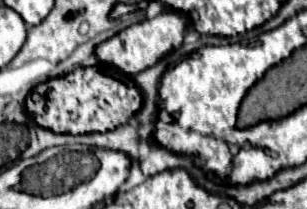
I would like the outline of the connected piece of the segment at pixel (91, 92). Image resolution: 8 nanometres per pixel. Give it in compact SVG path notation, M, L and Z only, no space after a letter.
M101 66L77 68L63 78L47 80L47 82L39 84L27 98L27 112L35 118L35 122L41 124L43 128L57 132L57 134L63 134L63 132L65 134L87 134L87 132L115 130L117 126L131 120L139 112L139 106L143 106L143 94L139 94L139 86L125 84L125 82L117 80L115 76L105 72Z

